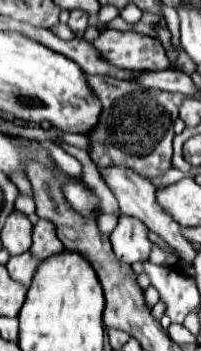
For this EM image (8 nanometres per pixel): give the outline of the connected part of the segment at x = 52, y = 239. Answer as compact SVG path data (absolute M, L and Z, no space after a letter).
M44 218L38 220L38 224L32 228L32 254L36 254L40 260L62 252L62 242L58 242L56 230L52 222L46 222Z

